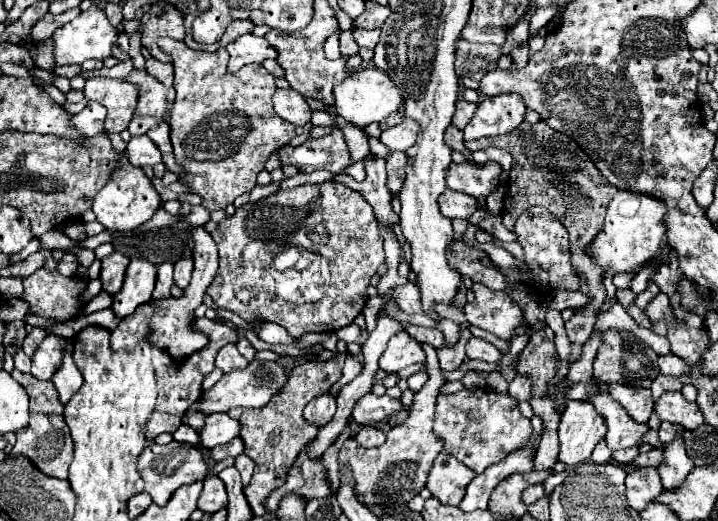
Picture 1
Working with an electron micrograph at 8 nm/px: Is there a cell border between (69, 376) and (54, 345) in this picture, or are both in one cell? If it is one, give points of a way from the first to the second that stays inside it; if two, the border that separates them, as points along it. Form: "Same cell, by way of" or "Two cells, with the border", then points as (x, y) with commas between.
Two cells, with the border (51, 380), (55, 376), (55, 373), (58, 372), (60, 368), (62, 368), (64, 356), (66, 356), (68, 346), (71, 344)

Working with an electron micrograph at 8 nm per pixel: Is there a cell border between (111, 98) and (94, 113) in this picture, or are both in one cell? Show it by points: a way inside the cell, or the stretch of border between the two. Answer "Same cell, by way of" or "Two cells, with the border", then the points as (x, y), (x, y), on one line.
Two cells, with the border (89, 100), (99, 102), (101, 105), (104, 105), (107, 108), (107, 116), (104, 124), (105, 132)

